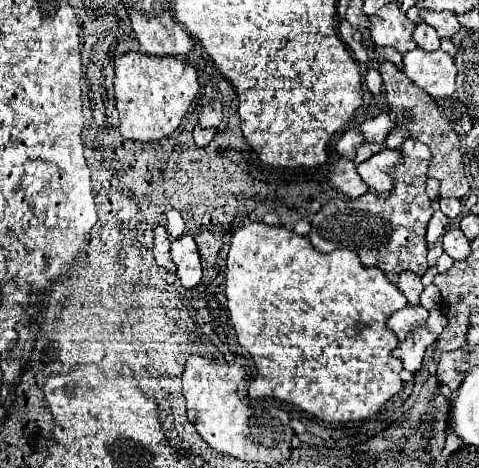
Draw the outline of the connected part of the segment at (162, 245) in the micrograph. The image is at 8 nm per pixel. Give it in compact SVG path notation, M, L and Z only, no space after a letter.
M158 225L158 227L154 229L152 253L158 265L162 265L162 267L168 271L176 273L176 265L174 264L174 261L172 261L170 255L170 235L168 235L168 231L166 231L164 225Z

